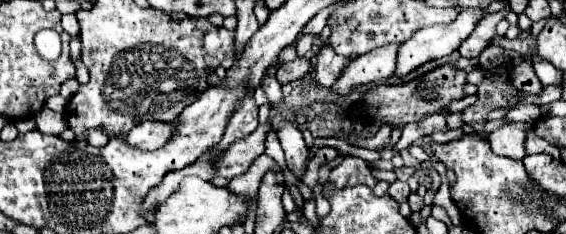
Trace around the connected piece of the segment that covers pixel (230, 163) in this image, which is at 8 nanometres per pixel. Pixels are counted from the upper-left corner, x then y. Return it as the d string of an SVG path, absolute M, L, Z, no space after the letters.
M261 124L249 138L235 142L225 154L221 154L221 158L217 158L217 176L235 178L243 174L251 162L265 152L265 140L271 130L271 124Z

